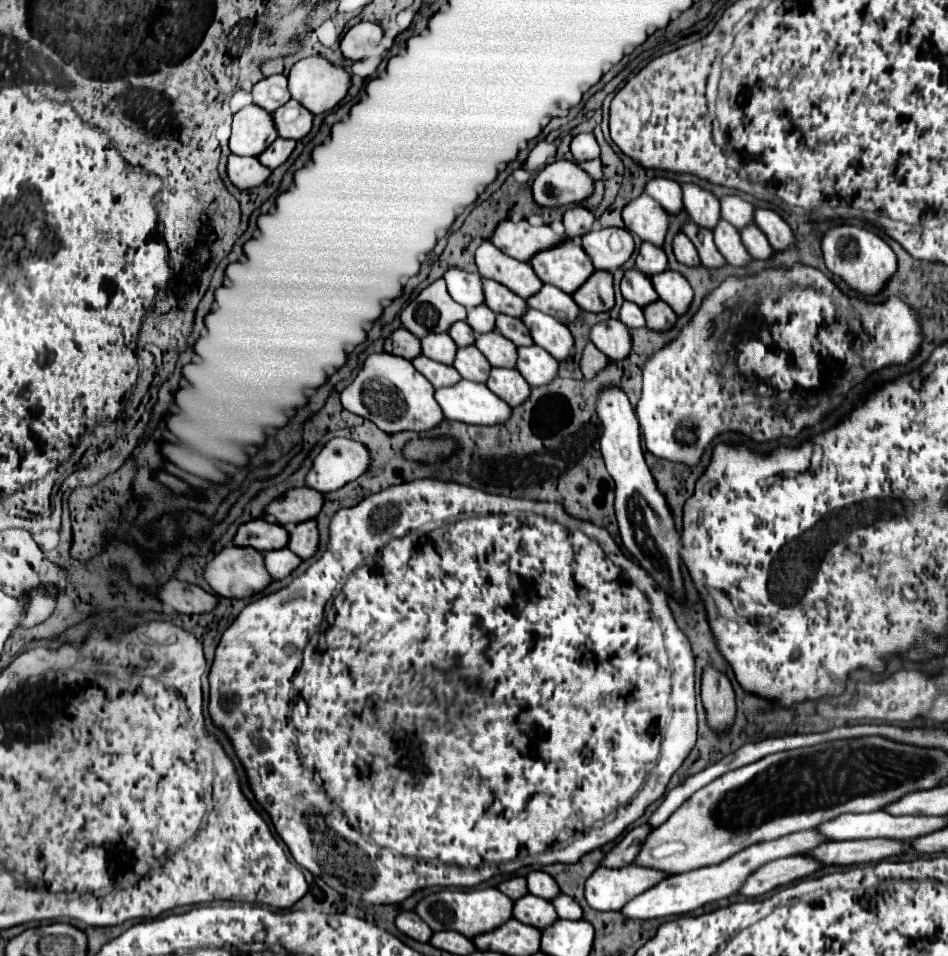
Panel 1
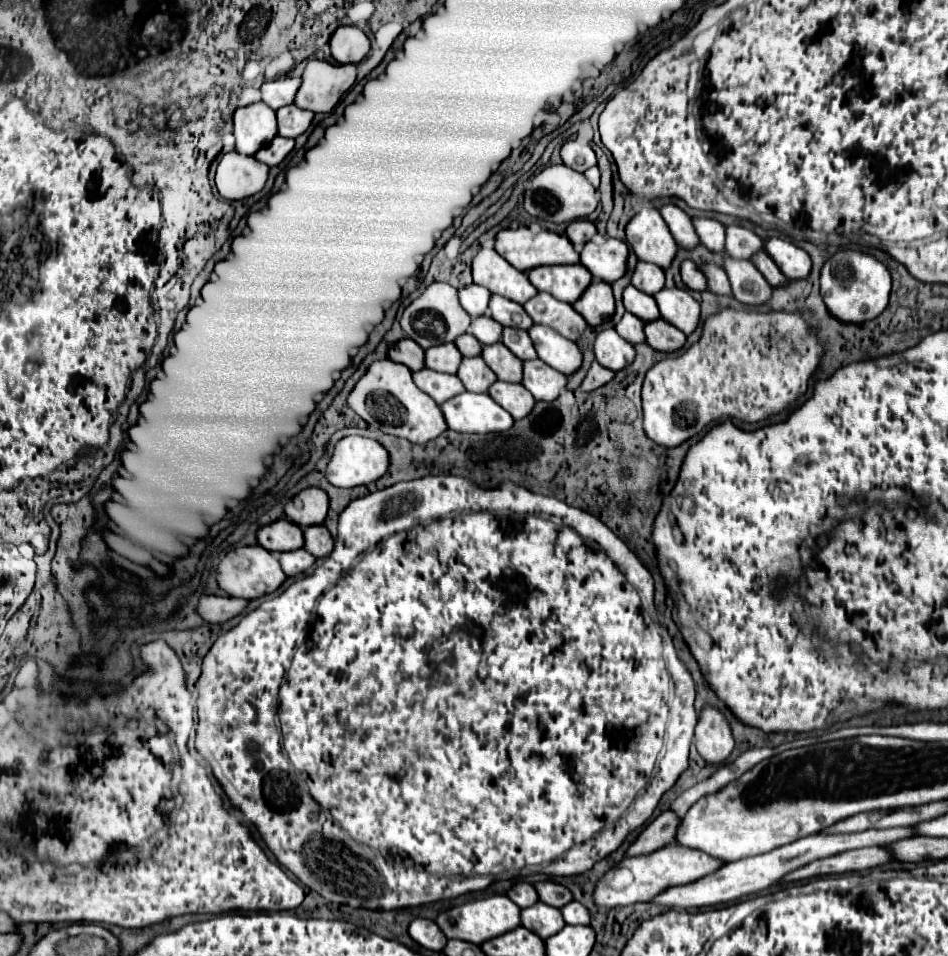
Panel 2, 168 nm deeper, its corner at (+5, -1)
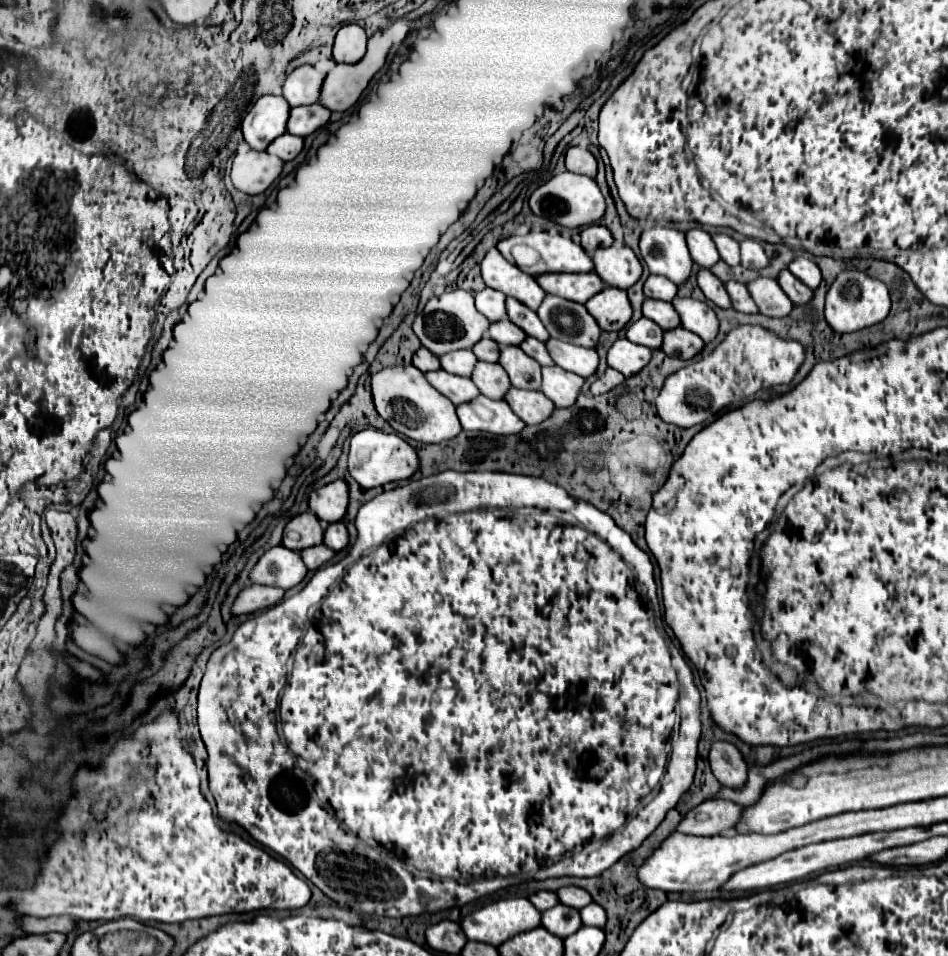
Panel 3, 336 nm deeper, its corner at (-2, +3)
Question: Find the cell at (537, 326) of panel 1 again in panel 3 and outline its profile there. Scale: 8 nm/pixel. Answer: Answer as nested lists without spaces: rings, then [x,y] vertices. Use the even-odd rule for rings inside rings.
[[[548,339],[546,349],[556,365],[566,371],[574,371],[580,377],[590,377],[598,367],[598,353],[594,349],[564,343],[560,339]]]

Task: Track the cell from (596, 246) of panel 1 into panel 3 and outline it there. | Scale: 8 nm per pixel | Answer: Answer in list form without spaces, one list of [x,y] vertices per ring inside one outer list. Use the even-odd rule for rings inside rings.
[[[628,245],[598,247],[592,259],[596,273],[610,287],[628,289],[642,275],[642,265]]]

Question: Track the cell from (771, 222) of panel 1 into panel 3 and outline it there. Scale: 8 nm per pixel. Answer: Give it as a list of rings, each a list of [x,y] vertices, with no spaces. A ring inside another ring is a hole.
[[[794,257],[788,269],[792,275],[800,277],[800,281],[804,281],[810,289],[816,289],[816,285],[820,285],[820,281],[822,281],[818,265],[808,257]]]

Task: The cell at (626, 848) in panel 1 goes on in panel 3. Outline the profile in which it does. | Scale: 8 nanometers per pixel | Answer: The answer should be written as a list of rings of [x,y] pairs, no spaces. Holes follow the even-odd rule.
[[[704,801],[690,809],[676,825],[676,833],[684,835],[720,835],[732,831],[740,805],[728,805],[728,801]]]

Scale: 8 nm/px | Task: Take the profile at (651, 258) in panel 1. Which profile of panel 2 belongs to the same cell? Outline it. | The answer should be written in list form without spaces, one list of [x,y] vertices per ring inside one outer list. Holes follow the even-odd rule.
[[[639,261],[637,267],[635,267],[631,283],[637,289],[641,289],[643,293],[653,295],[653,293],[659,293],[665,287],[665,275],[663,275],[663,269],[659,269],[657,265]]]

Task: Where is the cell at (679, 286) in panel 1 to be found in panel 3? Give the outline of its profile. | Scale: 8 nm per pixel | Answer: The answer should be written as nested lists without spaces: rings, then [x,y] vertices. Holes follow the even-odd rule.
[[[674,297],[670,303],[678,311],[682,327],[700,335],[704,343],[710,343],[716,337],[718,319],[716,319],[716,313],[706,303],[696,301],[692,297]]]

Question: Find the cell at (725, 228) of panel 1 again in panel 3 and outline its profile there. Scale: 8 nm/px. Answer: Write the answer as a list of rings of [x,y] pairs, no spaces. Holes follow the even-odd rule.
[[[756,277],[746,283],[748,293],[752,295],[758,311],[768,317],[784,317],[784,313],[792,311],[790,297],[780,289],[776,279],[770,277]]]

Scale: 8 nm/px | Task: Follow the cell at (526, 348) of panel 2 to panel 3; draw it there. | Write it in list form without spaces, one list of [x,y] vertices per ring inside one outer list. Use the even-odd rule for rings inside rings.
[[[526,337],[526,339],[520,343],[520,349],[522,349],[526,355],[534,357],[540,365],[554,365],[554,361],[550,359],[550,355],[548,355],[548,351],[546,351],[546,345],[544,345],[542,341],[536,341],[534,337]]]

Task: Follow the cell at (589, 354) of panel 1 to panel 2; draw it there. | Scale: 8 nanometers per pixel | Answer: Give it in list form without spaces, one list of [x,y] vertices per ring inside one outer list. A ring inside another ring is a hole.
[[[597,361],[591,365],[591,369],[589,369],[589,373],[587,373],[587,377],[583,379],[583,385],[581,385],[581,389],[583,391],[593,391],[593,389],[599,389],[599,387],[603,387],[605,383],[609,383],[611,379],[613,379],[613,371],[609,371],[609,369],[605,369],[605,367],[601,367]]]

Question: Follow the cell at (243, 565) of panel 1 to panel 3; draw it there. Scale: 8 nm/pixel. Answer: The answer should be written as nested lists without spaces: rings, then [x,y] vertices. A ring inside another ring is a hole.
[[[282,545],[270,547],[252,567],[250,581],[256,585],[272,585],[280,589],[292,589],[306,577],[304,563],[296,551],[290,551]]]

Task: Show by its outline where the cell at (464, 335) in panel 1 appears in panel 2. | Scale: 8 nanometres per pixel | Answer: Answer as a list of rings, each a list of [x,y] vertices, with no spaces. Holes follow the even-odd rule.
[[[467,333],[457,337],[455,345],[463,357],[477,357],[477,355],[481,355],[481,349],[483,349],[483,345],[473,335],[467,335]]]

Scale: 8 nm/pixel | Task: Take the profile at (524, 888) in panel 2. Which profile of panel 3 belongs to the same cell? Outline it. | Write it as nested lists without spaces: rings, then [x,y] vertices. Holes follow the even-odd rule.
[[[538,891],[538,893],[530,895],[528,899],[532,901],[532,905],[534,905],[538,911],[550,909],[550,907],[554,907],[554,905],[558,903],[558,897],[556,897],[554,891]]]

